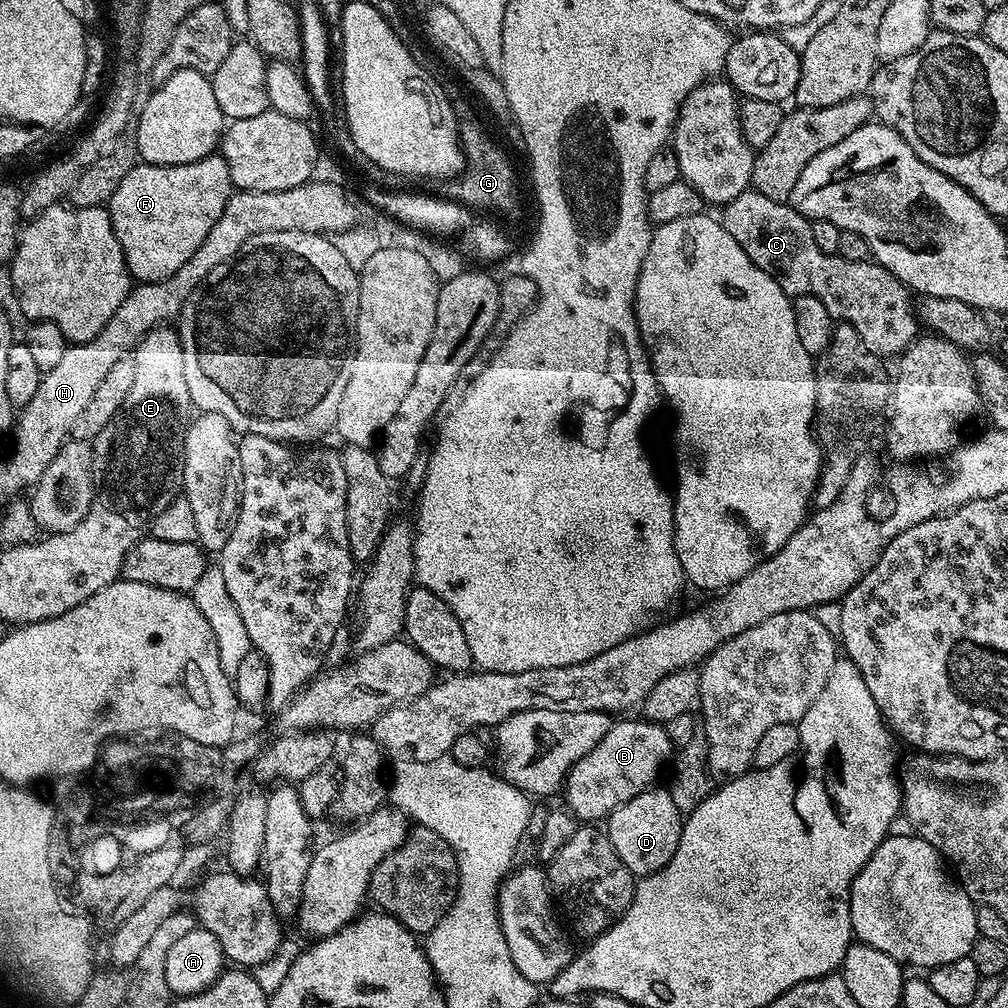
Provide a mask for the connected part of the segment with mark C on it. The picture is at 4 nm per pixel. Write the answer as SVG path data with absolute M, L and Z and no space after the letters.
M749 190L738 194L734 202L723 205L722 212L724 229L730 234L730 238L734 238L734 242L738 242L738 246L742 246L742 250L746 250L754 266L766 270L766 274L770 274L770 278L774 278L774 282L778 282L778 286L782 286L782 290L788 293L789 297L818 298L818 302L823 302L826 310L830 310L833 321L852 326L862 338L866 349L876 356L899 357L904 349L917 339L918 312L914 307L914 300L912 304L913 293L907 286L898 278L894 278L894 274L890 274L890 270L886 270L881 264L868 260L847 260L839 254L822 254L822 250L818 250L818 245L814 243L812 221L792 207L791 203L774 202L766 198L766 194Z

